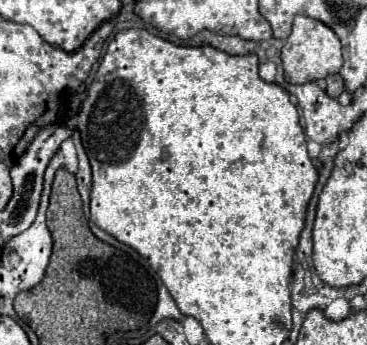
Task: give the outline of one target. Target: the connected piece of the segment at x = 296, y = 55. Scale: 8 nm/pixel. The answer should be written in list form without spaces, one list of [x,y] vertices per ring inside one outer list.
[[[308,16],[294,18],[292,34],[286,38],[280,58],[282,58],[286,80],[290,84],[314,82],[314,80],[330,76],[330,74],[336,74],[342,68],[342,48],[340,48],[338,36],[320,20],[314,20]]]

